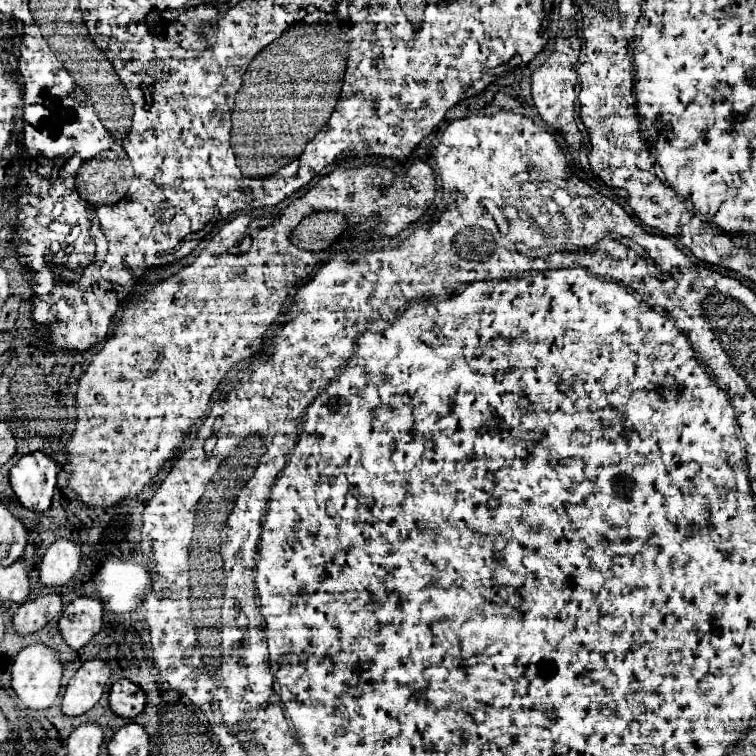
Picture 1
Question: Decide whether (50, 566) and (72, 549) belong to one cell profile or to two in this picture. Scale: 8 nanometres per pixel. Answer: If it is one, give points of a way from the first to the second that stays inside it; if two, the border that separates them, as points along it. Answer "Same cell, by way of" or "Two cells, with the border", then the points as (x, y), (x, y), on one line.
Same cell, by way of (64, 560)

